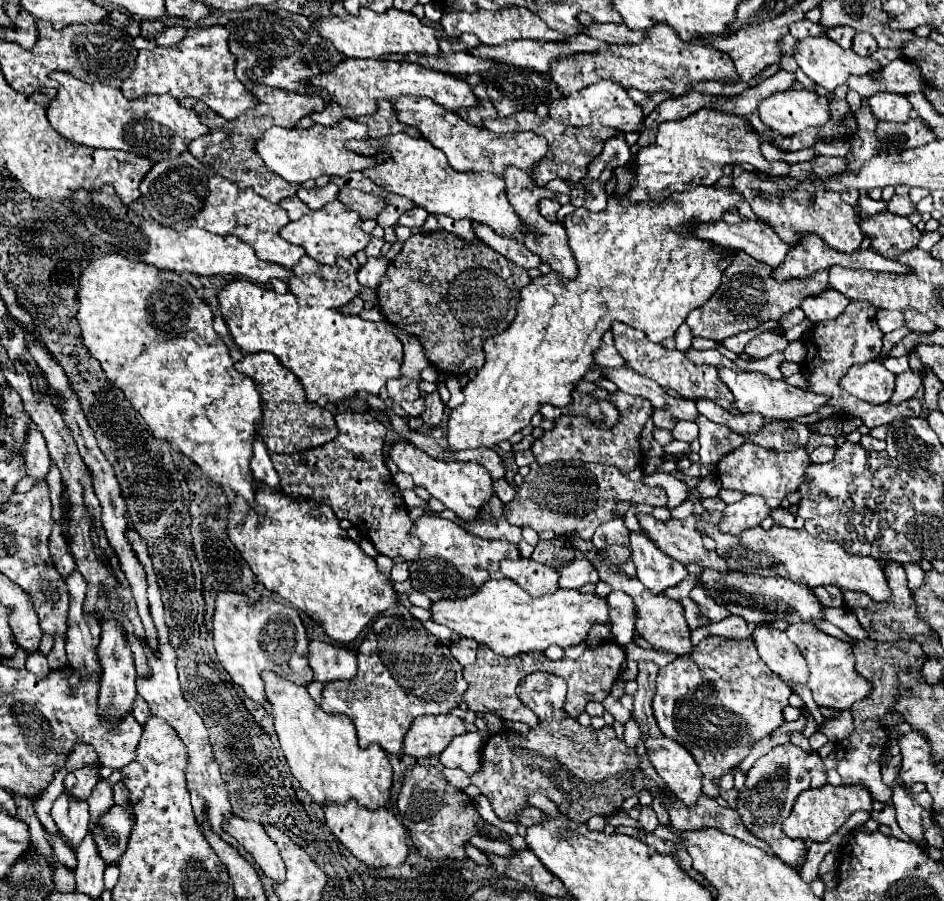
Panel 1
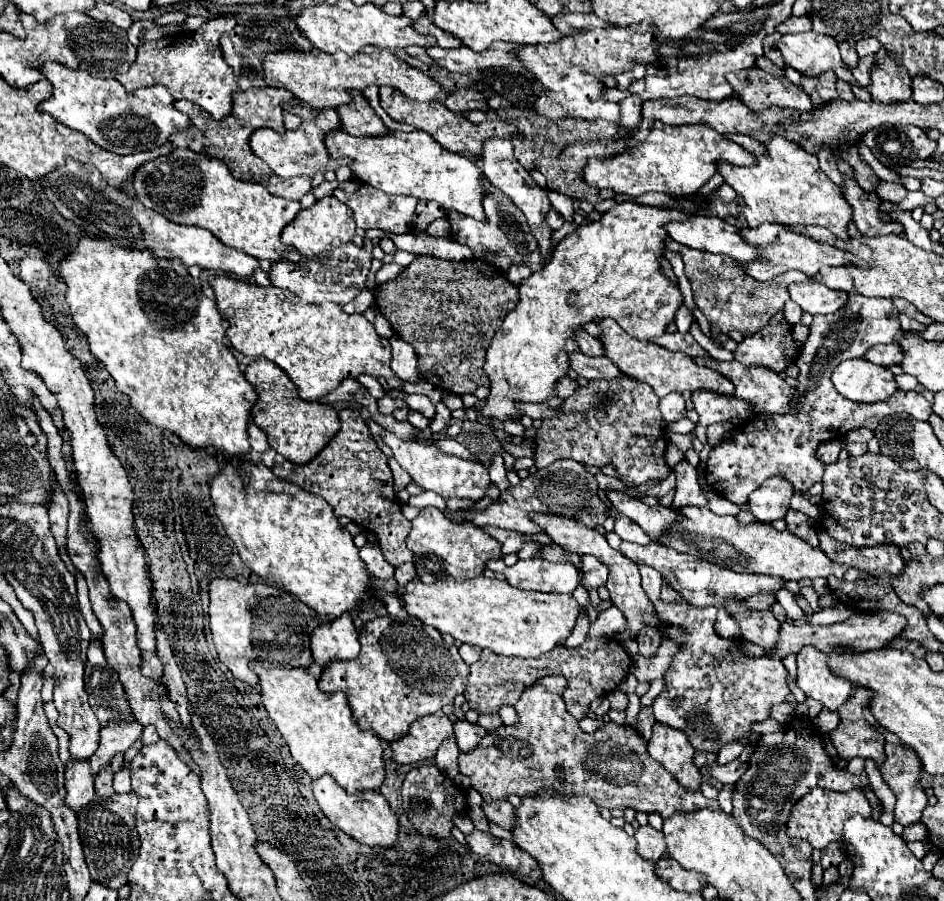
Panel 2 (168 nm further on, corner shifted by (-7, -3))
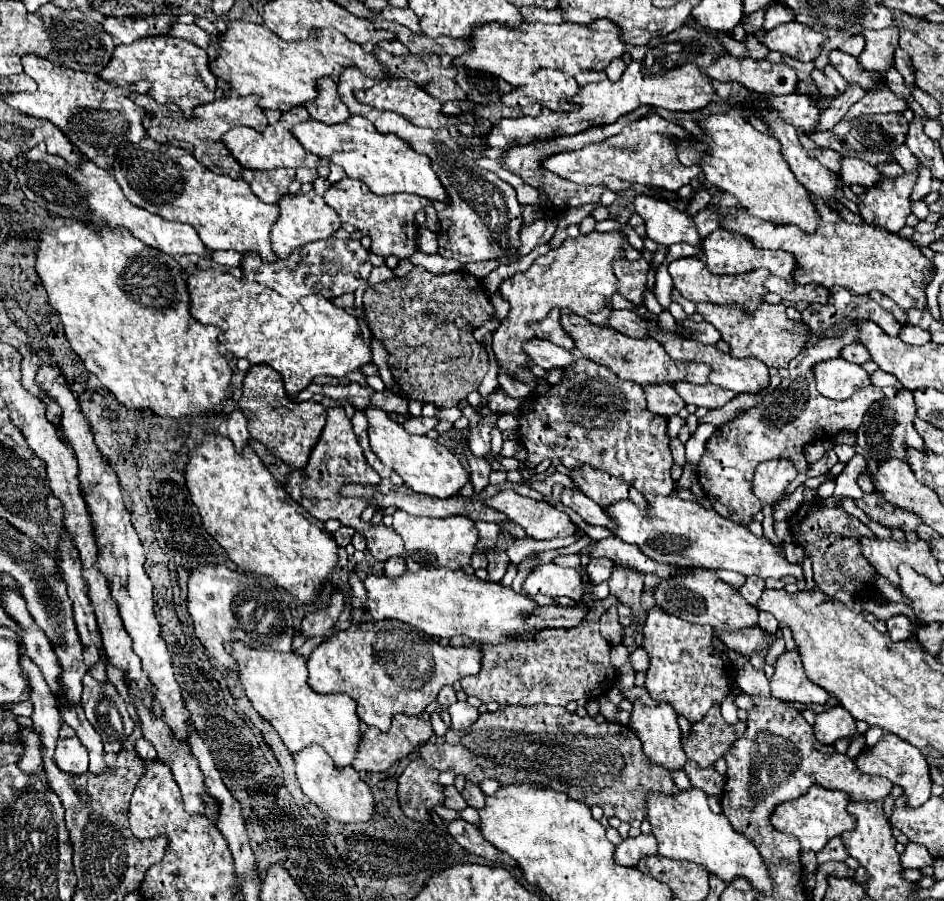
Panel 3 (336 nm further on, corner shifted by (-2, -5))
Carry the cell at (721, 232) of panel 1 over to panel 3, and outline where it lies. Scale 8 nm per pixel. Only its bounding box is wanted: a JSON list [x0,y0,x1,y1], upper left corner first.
[636,195,704,251]

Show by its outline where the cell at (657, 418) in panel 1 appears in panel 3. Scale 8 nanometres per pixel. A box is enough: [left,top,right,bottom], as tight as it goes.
[646,385,686,417]

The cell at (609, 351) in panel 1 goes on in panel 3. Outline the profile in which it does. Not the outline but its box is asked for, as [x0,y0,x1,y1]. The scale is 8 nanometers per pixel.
[534,309,576,351]

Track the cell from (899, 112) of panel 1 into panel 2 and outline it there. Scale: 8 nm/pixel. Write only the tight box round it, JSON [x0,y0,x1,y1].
[869,47,911,103]

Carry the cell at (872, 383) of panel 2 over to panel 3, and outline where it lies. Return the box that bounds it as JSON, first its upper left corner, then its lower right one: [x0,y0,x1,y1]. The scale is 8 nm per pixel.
[814,357,872,401]

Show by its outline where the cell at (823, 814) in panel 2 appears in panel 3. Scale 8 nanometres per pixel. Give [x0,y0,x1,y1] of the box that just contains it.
[770,785,854,851]

